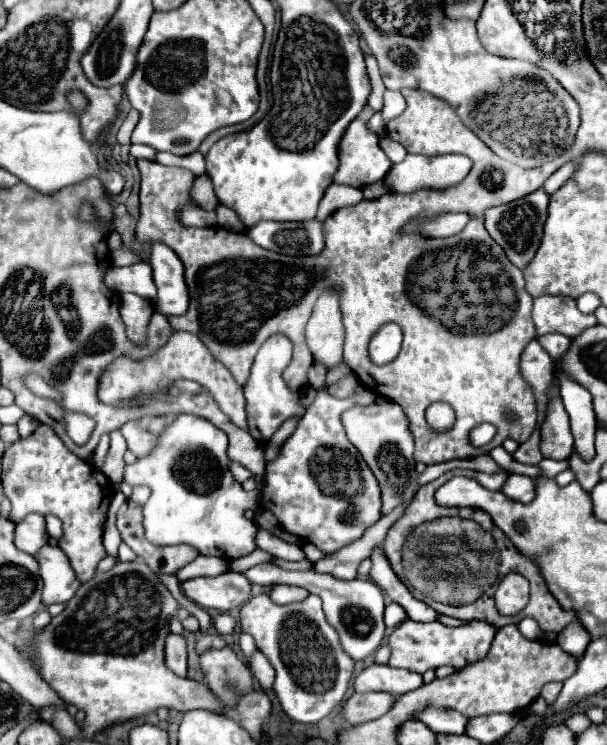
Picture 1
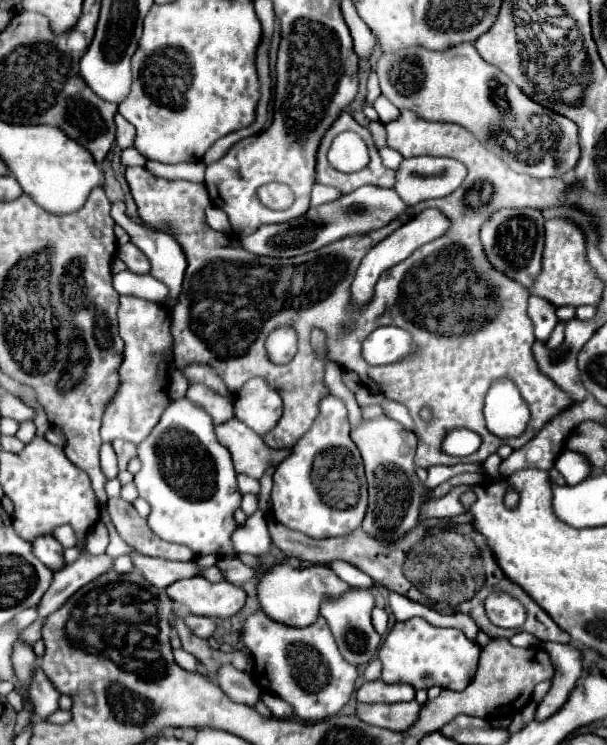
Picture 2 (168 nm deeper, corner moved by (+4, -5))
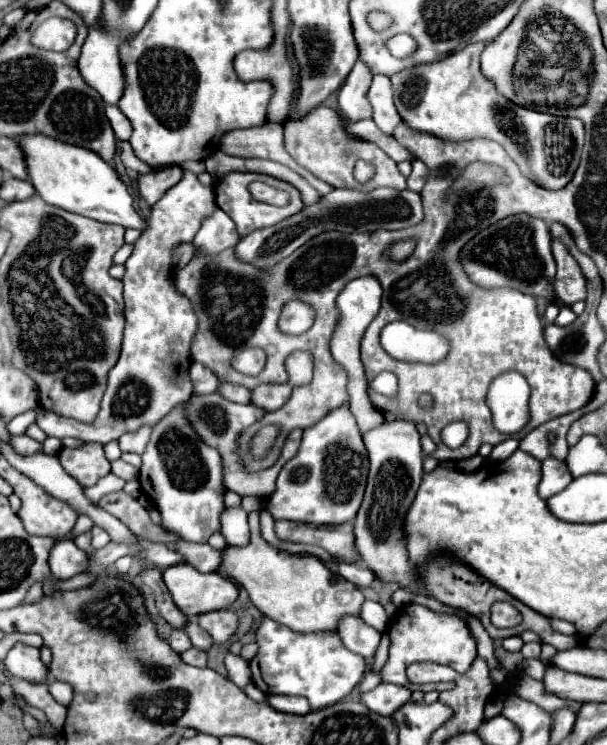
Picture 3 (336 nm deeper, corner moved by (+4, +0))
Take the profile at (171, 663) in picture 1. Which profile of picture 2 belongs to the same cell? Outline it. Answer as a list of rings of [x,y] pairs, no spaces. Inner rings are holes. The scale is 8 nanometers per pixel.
[[[180,648],[180,650],[174,650],[174,658],[176,658],[176,662],[178,662],[184,670],[196,670],[196,666],[198,666],[196,656],[192,656],[190,652],[184,652],[182,648]]]

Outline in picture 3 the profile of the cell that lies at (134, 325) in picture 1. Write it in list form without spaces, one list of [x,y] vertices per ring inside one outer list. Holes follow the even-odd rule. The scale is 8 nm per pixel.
[[[184,171],[184,177],[178,185],[174,185],[154,207],[152,207],[152,215],[148,219],[148,229],[134,241],[134,249],[132,255],[126,261],[126,275],[122,279],[124,283],[124,343],[122,343],[122,353],[118,363],[110,369],[108,373],[108,387],[104,391],[102,397],[102,409],[96,417],[96,421],[92,425],[82,425],[76,423],[74,419],[66,419],[60,417],[48,409],[38,407],[36,409],[36,423],[42,431],[46,431],[46,435],[50,437],[74,437],[74,439],[82,439],[82,441],[98,441],[102,445],[106,445],[108,441],[118,439],[120,435],[128,433],[128,431],[138,431],[144,425],[154,425],[158,423],[164,415],[168,415],[168,411],[172,407],[176,407],[178,403],[184,403],[190,399],[192,395],[192,383],[188,377],[188,367],[190,367],[190,341],[196,333],[196,317],[192,311],[190,301],[180,295],[176,291],[176,287],[170,283],[172,279],[172,245],[176,243],[184,243],[184,241],[192,241],[194,235],[200,229],[200,221],[210,215],[216,209],[216,199],[214,199],[214,189],[212,187],[204,187],[194,173]]]

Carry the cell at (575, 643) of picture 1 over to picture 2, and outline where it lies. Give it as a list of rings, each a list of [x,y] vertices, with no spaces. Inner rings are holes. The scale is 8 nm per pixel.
[[[542,642],[540,646],[550,656],[556,670],[552,678],[552,688],[536,710],[536,720],[548,720],[564,706],[576,682],[582,678],[582,658],[580,658],[580,650],[568,644]]]

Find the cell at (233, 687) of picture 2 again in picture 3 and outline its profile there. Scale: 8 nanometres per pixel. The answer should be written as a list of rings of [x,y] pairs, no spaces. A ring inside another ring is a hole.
[[[190,619],[188,621],[188,625],[184,627],[184,631],[186,631],[186,635],[190,637],[190,641],[192,641],[192,645],[196,647],[196,649],[200,649],[200,651],[210,651],[210,647],[214,645],[214,641],[212,641],[212,637],[202,629],[202,627],[198,627],[198,623],[196,623],[196,619]]]

